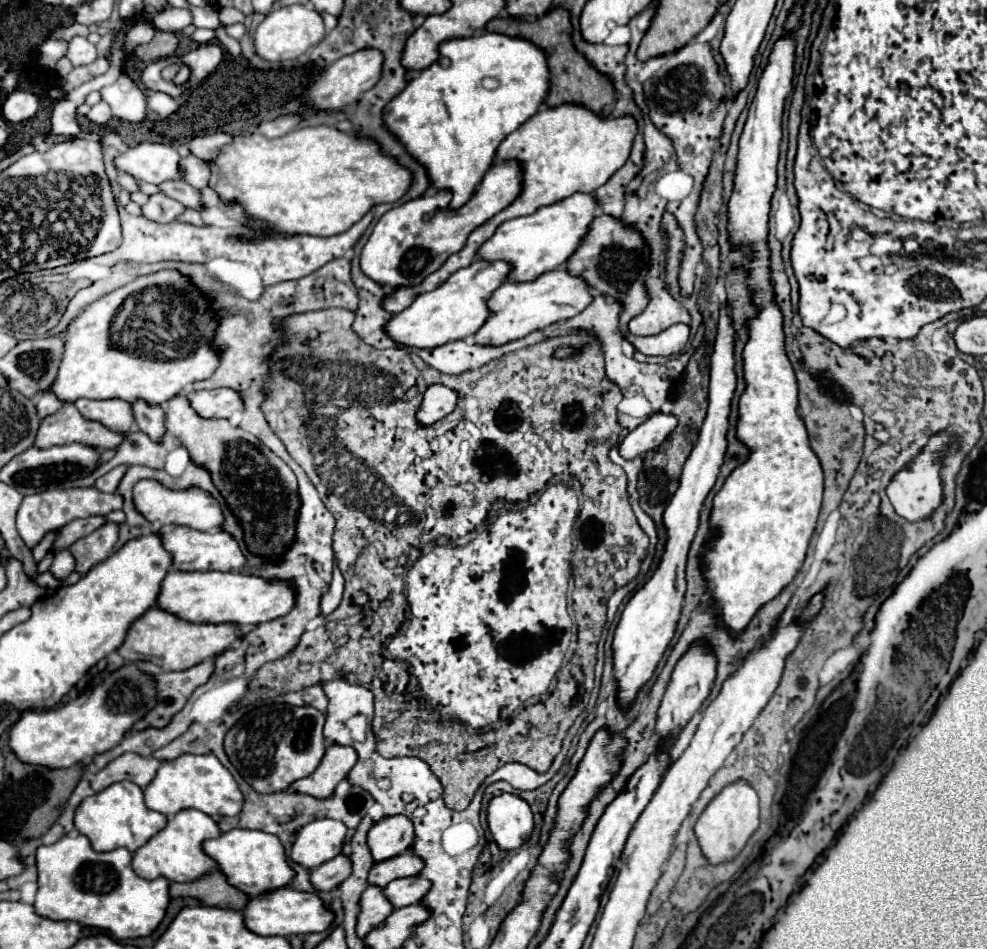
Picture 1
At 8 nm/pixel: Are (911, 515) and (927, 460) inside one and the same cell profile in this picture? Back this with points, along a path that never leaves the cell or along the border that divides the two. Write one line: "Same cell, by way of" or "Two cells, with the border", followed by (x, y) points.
Same cell, by way of (906, 509)

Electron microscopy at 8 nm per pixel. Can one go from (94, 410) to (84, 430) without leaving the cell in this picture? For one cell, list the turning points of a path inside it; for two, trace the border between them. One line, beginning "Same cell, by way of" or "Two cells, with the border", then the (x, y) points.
Two cells, with the border (75, 404), (77, 410), (87, 420), (101, 423), (101, 426), (107, 427), (110, 431), (115, 431), (117, 434), (122, 434), (125, 436)

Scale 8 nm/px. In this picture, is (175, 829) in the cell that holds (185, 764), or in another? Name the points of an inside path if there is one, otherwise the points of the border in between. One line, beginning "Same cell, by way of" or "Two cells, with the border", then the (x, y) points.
Two cells, with the border (168, 818), (174, 817), (182, 809), (192, 808), (198, 809), (198, 811), (202, 811), (202, 813), (217, 819)

